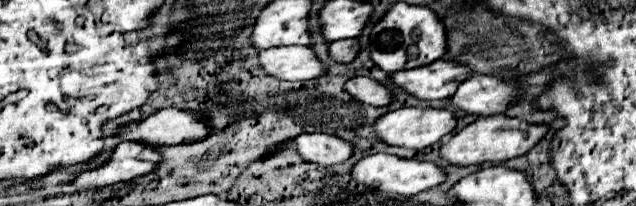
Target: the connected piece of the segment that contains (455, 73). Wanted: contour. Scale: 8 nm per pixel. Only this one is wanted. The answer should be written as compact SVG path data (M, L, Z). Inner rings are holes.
M439 58L421 68L395 72L393 82L399 88L413 94L415 98L439 100L439 98L451 98L457 92L457 86L471 76L469 72L471 70L463 64Z

